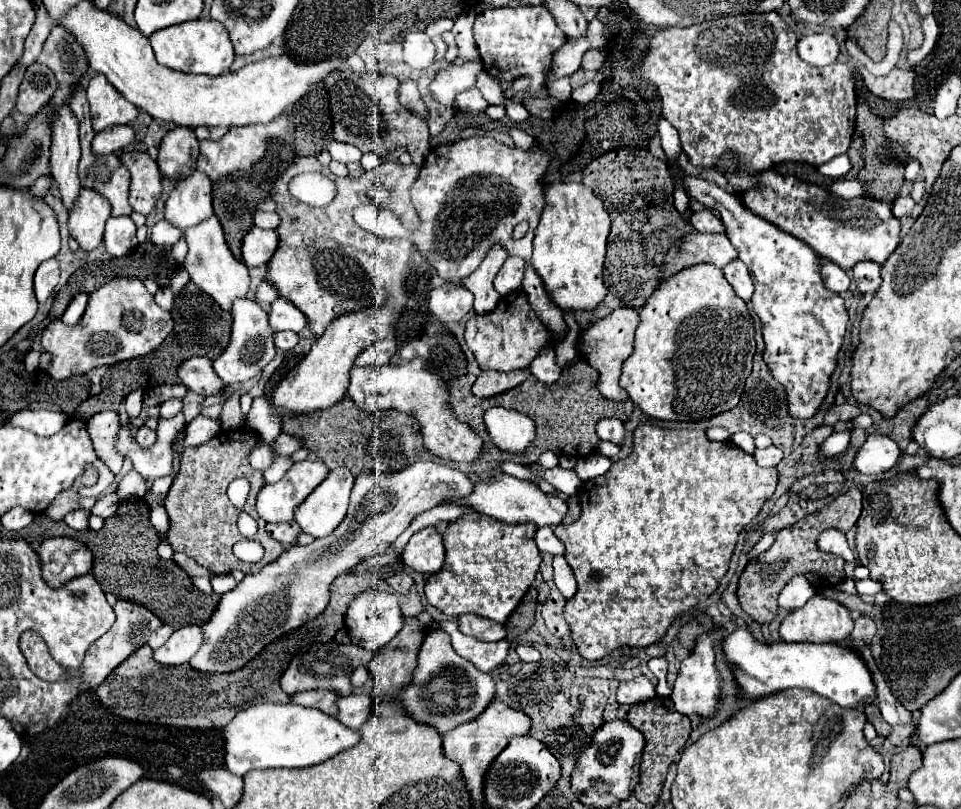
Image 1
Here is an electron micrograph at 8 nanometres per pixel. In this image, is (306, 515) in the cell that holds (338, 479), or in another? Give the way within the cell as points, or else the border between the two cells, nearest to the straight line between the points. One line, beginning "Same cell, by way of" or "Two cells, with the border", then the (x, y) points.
Same cell, by way of (319, 498)

